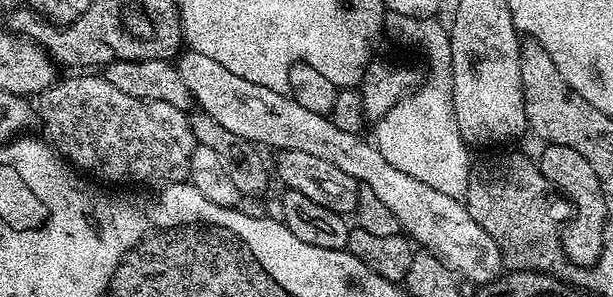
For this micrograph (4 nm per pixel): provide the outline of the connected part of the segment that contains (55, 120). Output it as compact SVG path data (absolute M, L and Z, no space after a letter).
M104 75L60 80L51 88L45 89L37 101L39 101L37 102L39 121L42 121L47 133L45 135L53 147L70 165L86 174L94 173L89 175L98 182L108 183L113 187L128 186L125 185L128 181L133 185L164 187L176 185L188 178L191 155L197 146L197 140L193 138L186 110L171 107L171 103L135 99L135 95L127 95L111 83L107 83Z

